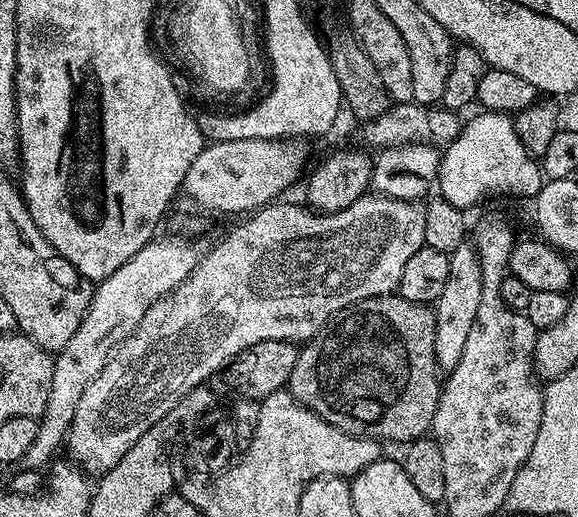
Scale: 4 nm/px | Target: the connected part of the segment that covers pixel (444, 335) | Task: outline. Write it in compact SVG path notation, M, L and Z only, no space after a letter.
M468 242L460 244L450 253L448 261L450 274L446 278L446 286L434 302L434 358L437 368L444 374L452 372L462 358L462 349L466 346L466 337L470 335L470 326L474 326L474 318L478 318L478 302L482 296L480 259L475 247Z

